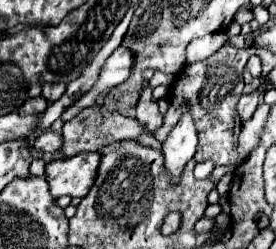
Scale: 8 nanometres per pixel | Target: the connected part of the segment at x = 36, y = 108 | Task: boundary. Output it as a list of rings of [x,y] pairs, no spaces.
[[[42,96],[30,98],[30,100],[26,100],[26,102],[18,108],[18,114],[20,114],[20,116],[26,116],[26,114],[42,114],[42,112],[46,110],[46,106],[48,106],[48,102],[46,102]]]

